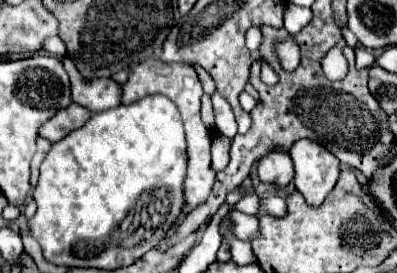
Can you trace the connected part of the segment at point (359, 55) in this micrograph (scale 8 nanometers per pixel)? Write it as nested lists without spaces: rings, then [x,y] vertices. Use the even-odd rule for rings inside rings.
[[[364,48],[355,49],[355,65],[358,70],[369,67],[375,62],[375,56]]]

